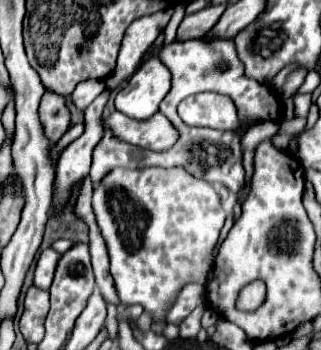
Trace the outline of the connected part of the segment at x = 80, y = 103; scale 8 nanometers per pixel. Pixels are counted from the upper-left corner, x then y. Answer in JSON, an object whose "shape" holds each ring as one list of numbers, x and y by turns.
{"shape":[[87,79,87,81,81,81,75,91,69,95,71,103,79,109,79,111,85,111,85,107,97,97,101,95,105,89,105,81,103,79]]}

